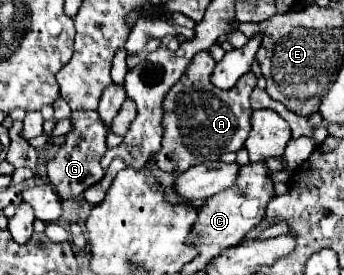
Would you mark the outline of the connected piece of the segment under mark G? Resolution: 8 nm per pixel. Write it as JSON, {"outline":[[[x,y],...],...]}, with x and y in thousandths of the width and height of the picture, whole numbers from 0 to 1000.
{"outline":[[[212,404],[206,433],[212,433],[212,469],[195,484],[189,527],[131,600],[137,644],[148,651],[160,695],[177,724],[230,724],[247,702],[247,687],[288,665],[294,644],[305,636],[288,585],[294,585],[299,556],[311,549],[311,527],[305,527],[311,469],[299,455],[299,440],[288,433],[282,404]]]}

